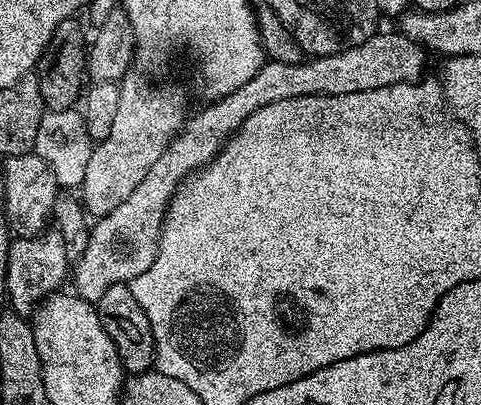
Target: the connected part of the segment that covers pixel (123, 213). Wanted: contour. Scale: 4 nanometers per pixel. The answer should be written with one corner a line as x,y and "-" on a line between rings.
392,29
382,35
370,35
361,45
353,45
347,51
321,55
310,61
285,65
284,63
264,62
263,68
241,89
220,95
208,107
192,114
185,126
157,157
153,169
145,173
141,185
117,209
108,215
100,215
94,220
89,245
85,253
73,267
74,294
92,305
98,304
105,289
118,283
130,284
132,279
149,269
159,248
159,234
163,228
163,218
167,206
175,196
175,190
192,173
207,166
218,155
223,144
238,131
239,126
251,114
273,101
301,97
302,95
352,95
369,89
381,89
398,83
413,83
424,74
423,66
429,58
422,43
414,43
398,30

